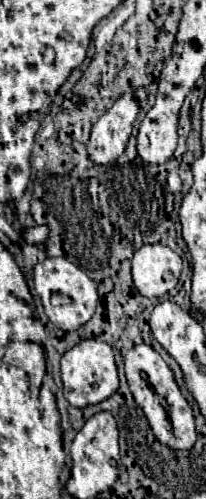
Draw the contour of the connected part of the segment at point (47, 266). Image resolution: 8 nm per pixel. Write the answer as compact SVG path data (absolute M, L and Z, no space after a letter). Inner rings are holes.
M46 258L44 262L38 262L34 266L34 290L42 298L48 320L60 330L78 330L92 318L98 304L96 282L66 258Z

